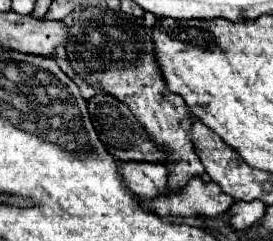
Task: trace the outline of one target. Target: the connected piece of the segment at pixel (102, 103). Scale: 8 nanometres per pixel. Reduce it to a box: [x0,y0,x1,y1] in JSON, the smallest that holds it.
[89,93,165,163]

